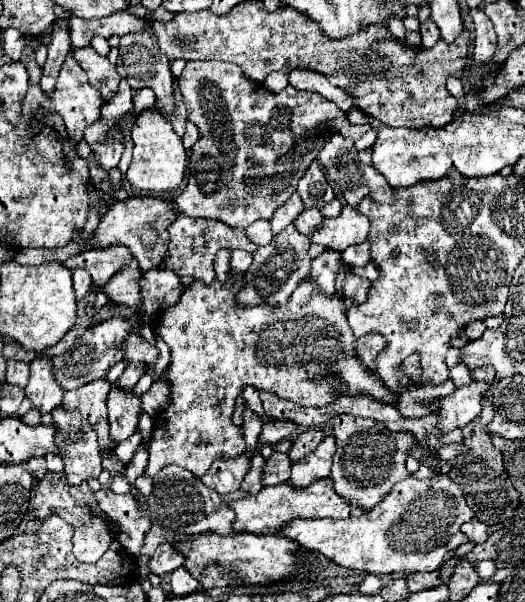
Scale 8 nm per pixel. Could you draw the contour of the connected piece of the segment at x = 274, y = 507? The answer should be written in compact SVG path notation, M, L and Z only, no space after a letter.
M330 478L312 482L306 488L288 486L288 482L282 482L276 486L266 486L256 496L248 494L240 500L230 502L230 508L236 514L236 518L232 522L234 532L252 532L258 536L264 534L264 530L266 530L266 534L278 534L294 518L336 518L336 520L342 520L342 518L350 518L356 514L364 514L364 510L360 510L356 506L348 506L348 502L338 498L338 494L332 488Z

